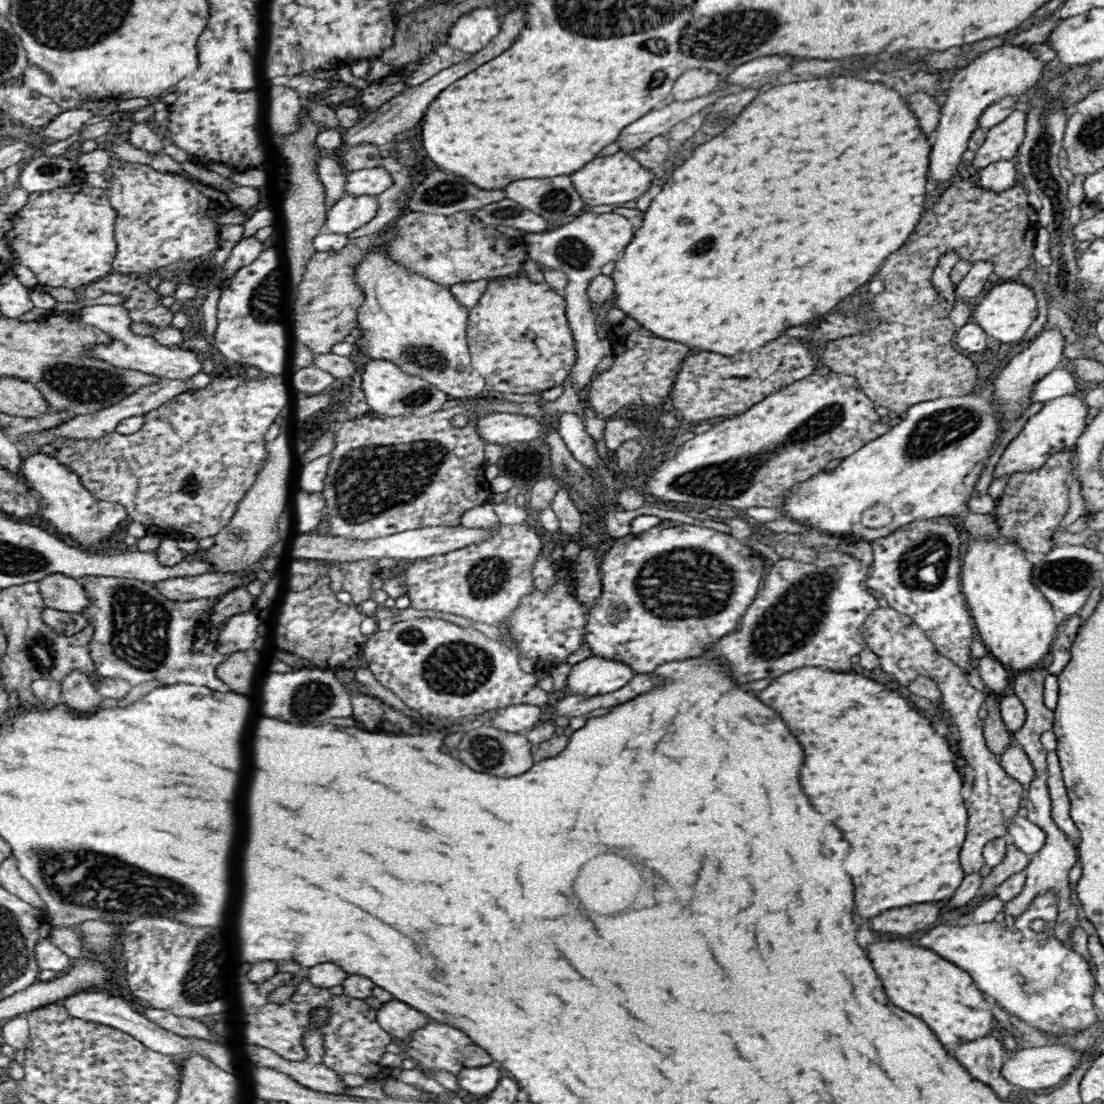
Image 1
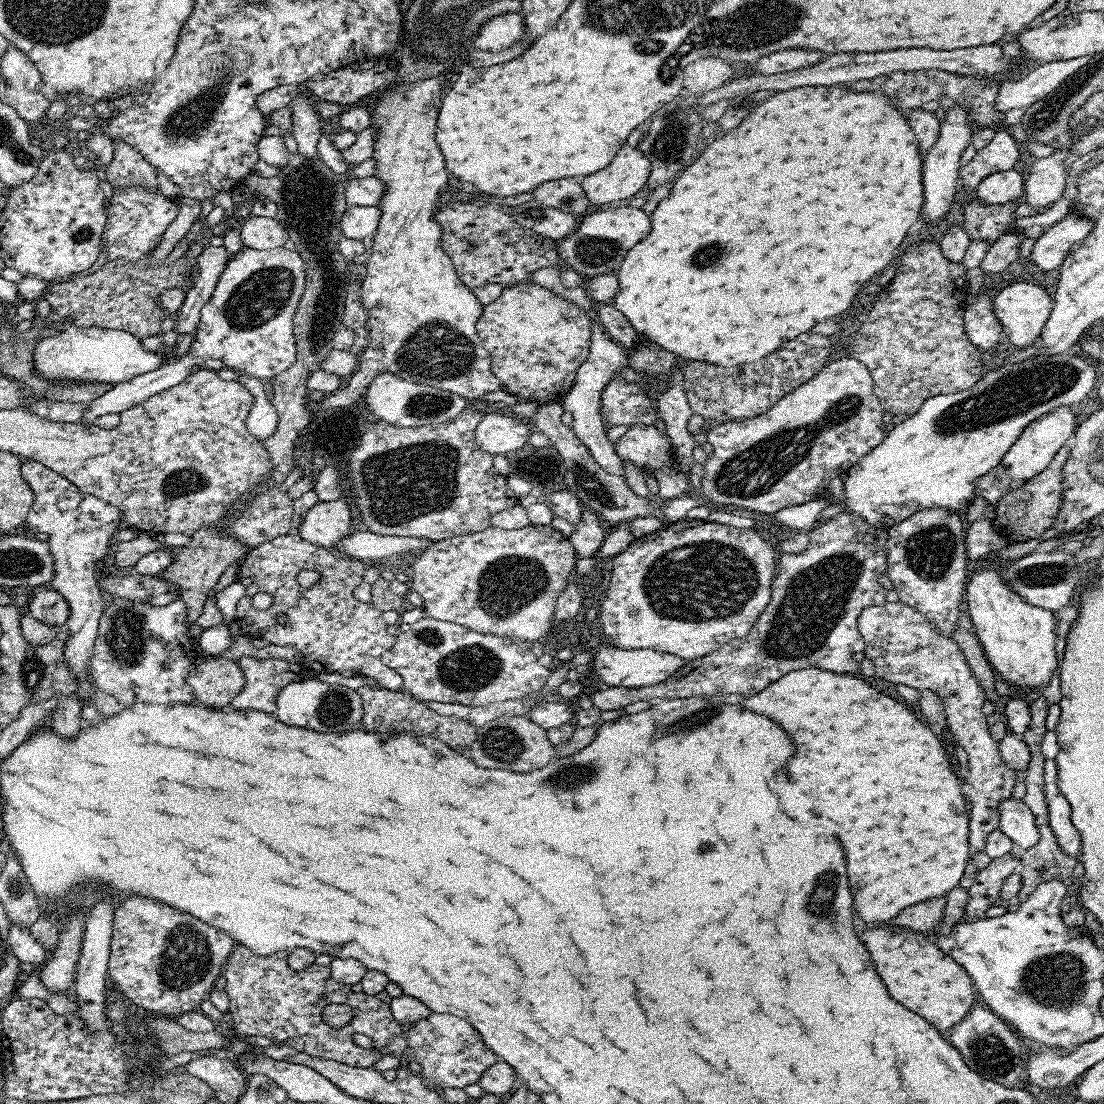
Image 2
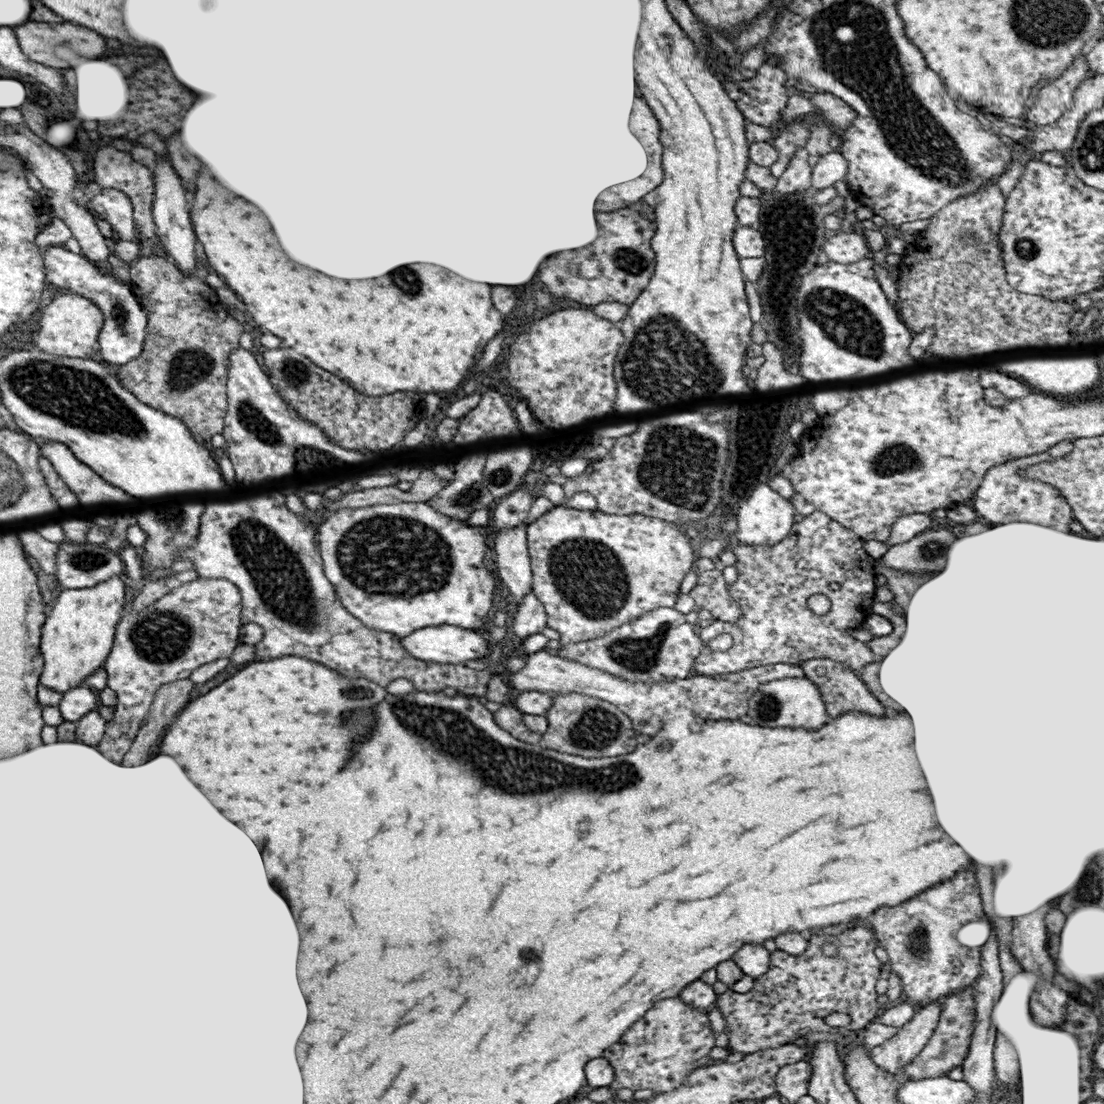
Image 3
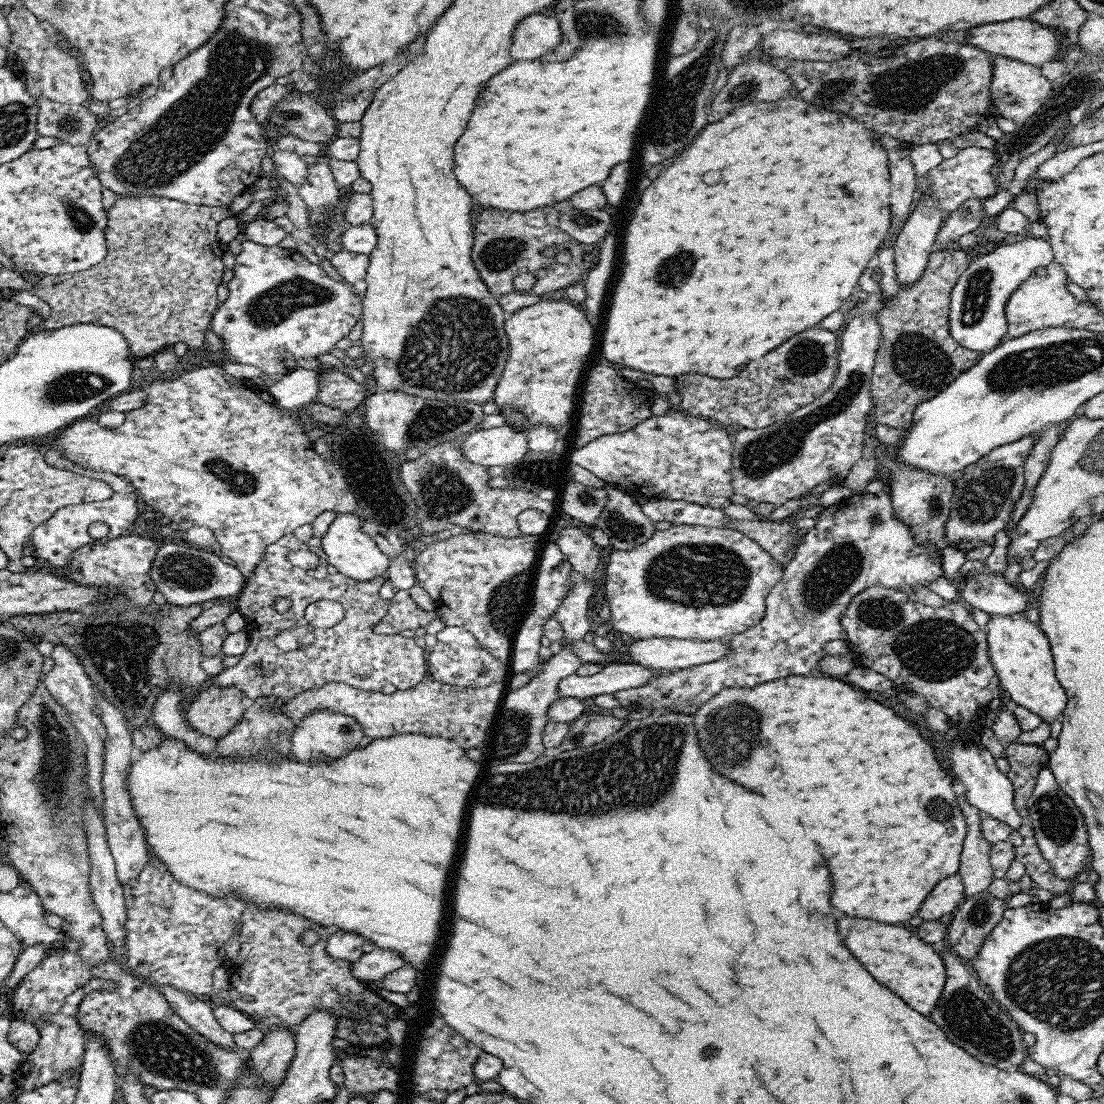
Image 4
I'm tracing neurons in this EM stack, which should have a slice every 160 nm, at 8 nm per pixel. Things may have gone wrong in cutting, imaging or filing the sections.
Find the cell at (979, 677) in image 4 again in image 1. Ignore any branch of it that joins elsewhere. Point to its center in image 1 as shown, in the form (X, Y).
(903, 651)

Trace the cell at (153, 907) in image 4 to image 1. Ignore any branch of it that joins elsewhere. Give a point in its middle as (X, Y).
(195, 972)

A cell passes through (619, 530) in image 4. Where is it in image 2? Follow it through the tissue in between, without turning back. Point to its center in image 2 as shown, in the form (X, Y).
(583, 400)

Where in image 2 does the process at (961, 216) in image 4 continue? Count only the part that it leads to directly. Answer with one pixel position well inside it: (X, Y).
(1004, 187)

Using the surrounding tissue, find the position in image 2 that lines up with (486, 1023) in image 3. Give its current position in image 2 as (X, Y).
(617, 1026)

